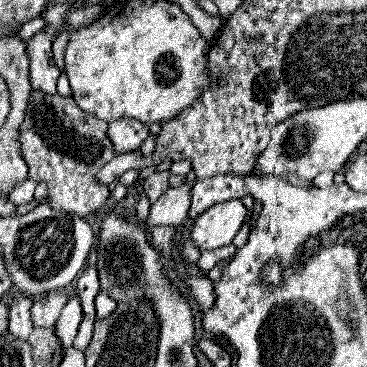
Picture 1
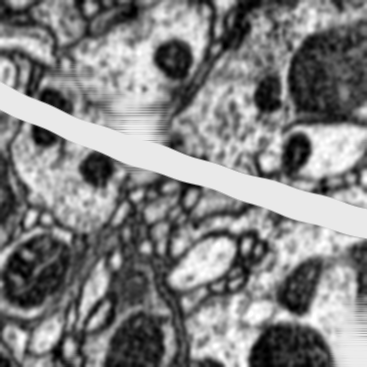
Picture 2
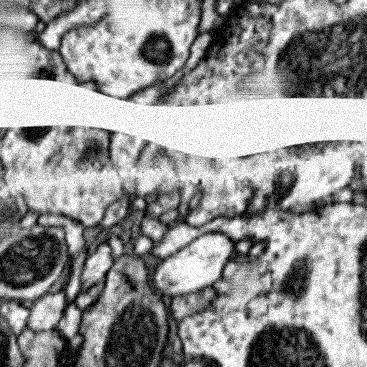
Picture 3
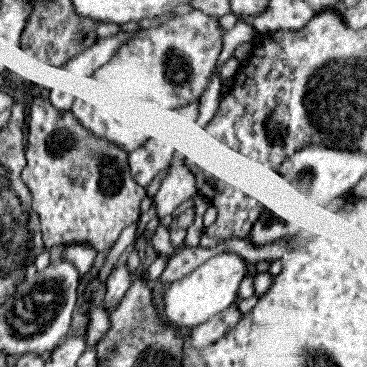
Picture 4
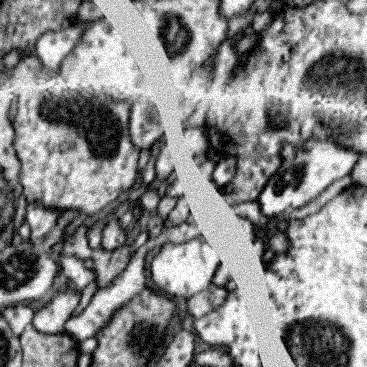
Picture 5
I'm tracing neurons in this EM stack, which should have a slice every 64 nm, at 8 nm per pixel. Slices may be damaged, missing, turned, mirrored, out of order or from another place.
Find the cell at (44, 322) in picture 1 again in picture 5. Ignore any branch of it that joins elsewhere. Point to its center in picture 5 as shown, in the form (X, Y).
(51, 321)

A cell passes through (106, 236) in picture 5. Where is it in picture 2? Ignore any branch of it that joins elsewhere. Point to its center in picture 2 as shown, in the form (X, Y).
(96, 288)

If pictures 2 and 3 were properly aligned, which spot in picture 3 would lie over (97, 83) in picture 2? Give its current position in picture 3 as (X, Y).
(82, 70)

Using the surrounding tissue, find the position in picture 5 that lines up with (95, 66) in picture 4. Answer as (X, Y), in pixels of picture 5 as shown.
(71, 50)

